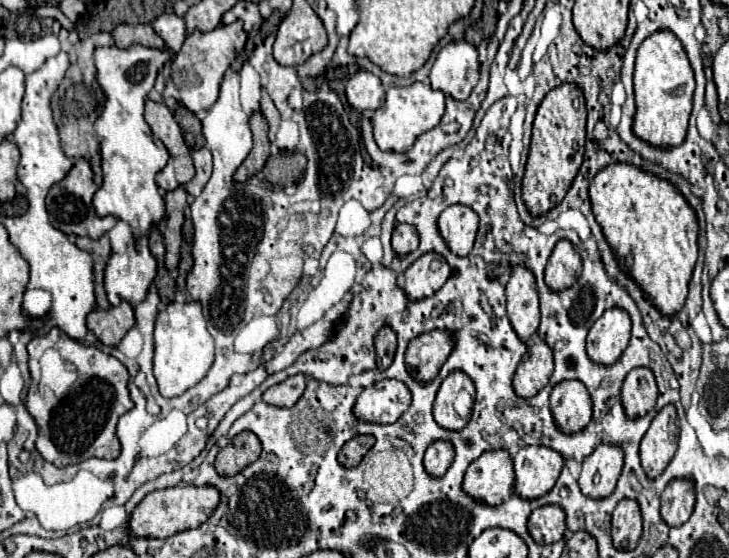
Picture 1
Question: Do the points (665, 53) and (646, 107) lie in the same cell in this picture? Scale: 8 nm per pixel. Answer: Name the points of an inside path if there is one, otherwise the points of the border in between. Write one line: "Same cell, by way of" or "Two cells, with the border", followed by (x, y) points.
Same cell, by way of (656, 79)

